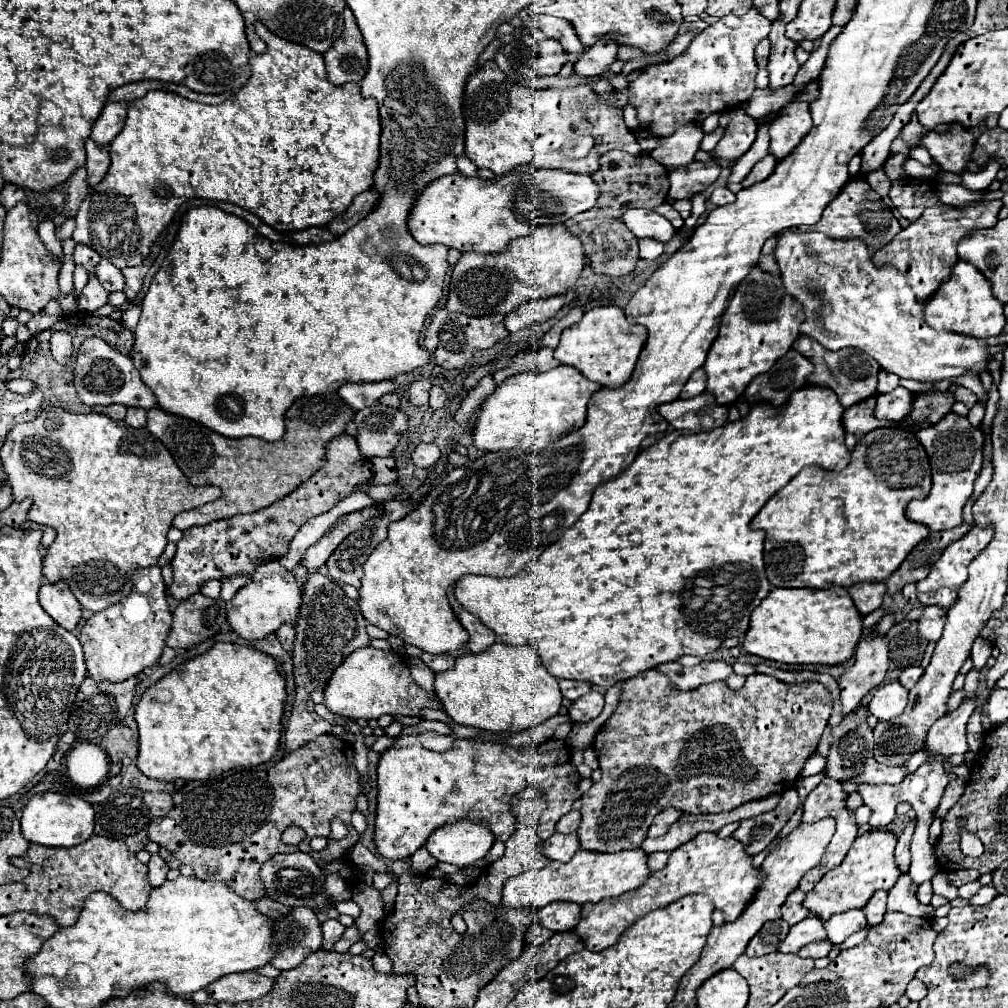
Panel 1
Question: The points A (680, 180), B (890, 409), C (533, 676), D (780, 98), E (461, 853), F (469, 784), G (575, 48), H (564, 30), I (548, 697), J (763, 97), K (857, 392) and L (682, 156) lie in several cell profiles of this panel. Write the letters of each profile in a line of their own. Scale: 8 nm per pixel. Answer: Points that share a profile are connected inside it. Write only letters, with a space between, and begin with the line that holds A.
A
B
C I
D J
E
F
G H
K
L

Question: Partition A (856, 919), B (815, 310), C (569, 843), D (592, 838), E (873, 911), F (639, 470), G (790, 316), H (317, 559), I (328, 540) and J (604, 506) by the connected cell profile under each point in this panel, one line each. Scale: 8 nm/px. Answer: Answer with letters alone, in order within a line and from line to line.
A
B
C
D
E
F J
G
H I

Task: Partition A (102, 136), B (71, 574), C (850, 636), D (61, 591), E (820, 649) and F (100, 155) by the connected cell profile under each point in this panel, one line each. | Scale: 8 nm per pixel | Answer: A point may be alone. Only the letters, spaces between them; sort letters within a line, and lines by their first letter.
A
B
C E
D
F

